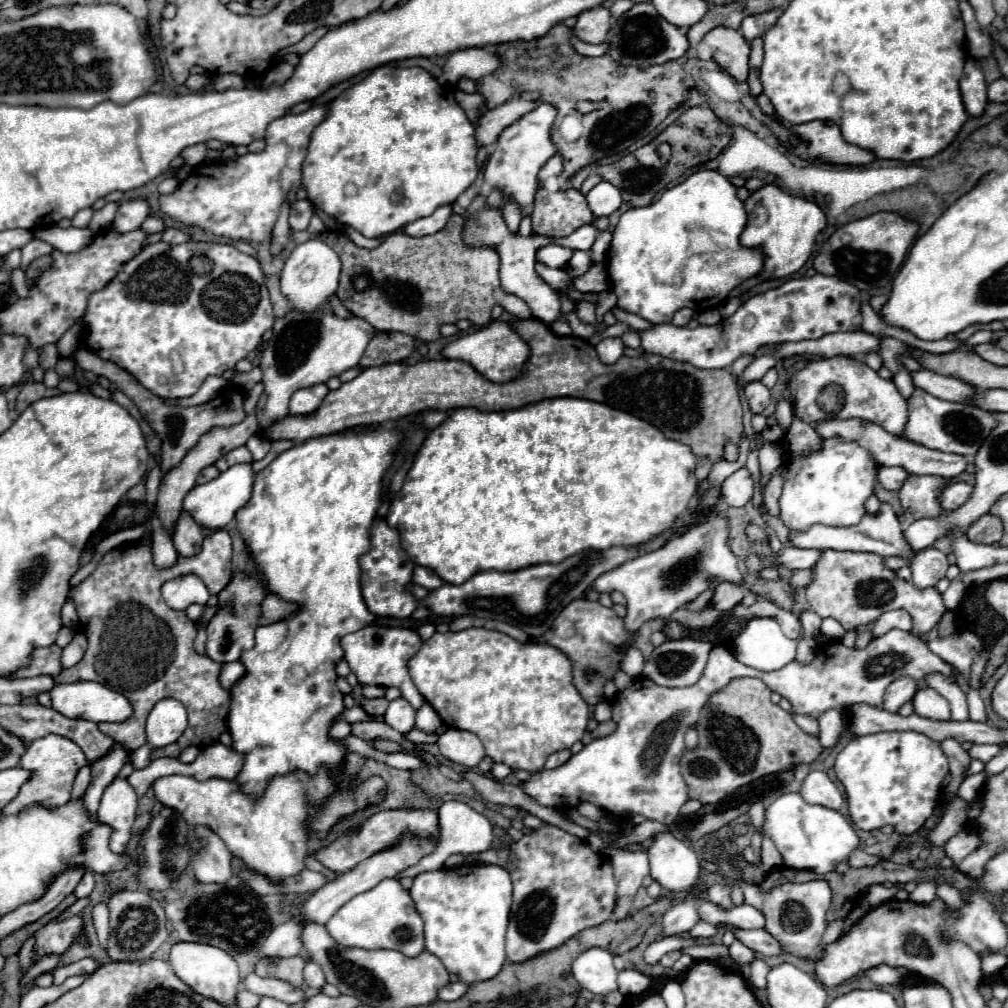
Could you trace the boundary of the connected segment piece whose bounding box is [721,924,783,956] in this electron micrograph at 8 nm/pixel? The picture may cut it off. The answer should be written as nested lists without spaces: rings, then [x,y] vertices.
[[[723,924],[721,928],[733,930],[735,936],[757,954],[763,954],[763,956],[781,956],[783,954],[781,944],[767,930],[741,930],[741,928],[727,926],[727,924]]]

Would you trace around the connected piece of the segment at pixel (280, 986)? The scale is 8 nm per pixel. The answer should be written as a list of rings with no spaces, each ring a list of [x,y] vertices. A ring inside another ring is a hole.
[[[251,972],[245,980],[243,980],[245,990],[257,994],[257,996],[269,996],[287,1004],[295,1004],[299,1000],[303,1000],[303,988],[293,988],[291,984],[283,982],[283,980],[275,980],[275,978],[261,978],[255,972]]]

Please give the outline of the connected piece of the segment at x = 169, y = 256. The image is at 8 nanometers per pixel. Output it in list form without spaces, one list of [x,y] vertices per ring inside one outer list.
[[[155,242],[145,246],[135,258],[131,258],[121,270],[119,274],[99,292],[93,292],[87,300],[87,310],[83,316],[83,324],[85,324],[85,344],[87,348],[97,354],[103,360],[111,360],[117,366],[125,368],[129,374],[133,374],[149,392],[153,392],[159,398],[187,398],[193,396],[199,386],[205,382],[205,378],[209,376],[223,376],[223,372],[233,370],[235,364],[243,358],[247,358],[251,352],[255,352],[255,348],[261,344],[261,338],[267,330],[273,328],[275,324],[275,312],[273,312],[273,304],[269,300],[269,292],[265,286],[265,276],[261,270],[261,264],[257,258],[239,252],[235,246],[231,244],[215,244],[215,242],[185,242],[185,244],[177,244],[171,246],[167,242]]]

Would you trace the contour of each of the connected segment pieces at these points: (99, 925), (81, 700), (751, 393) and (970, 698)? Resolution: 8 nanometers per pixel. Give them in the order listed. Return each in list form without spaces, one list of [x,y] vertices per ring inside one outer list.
[[[107,904],[93,906],[93,922],[95,922],[95,928],[97,928],[99,946],[101,946],[101,950],[107,950],[107,940],[109,940],[109,910],[107,910]]]
[[[97,682],[57,684],[51,692],[53,708],[67,718],[83,718],[91,722],[125,722],[133,716],[131,702]]]
[[[749,382],[745,386],[745,398],[747,398],[749,410],[753,414],[761,414],[769,406],[769,402],[771,402],[771,394],[769,394],[769,390],[761,382]]]
[[[969,690],[967,694],[967,702],[969,702],[969,712],[971,712],[971,720],[975,722],[987,722],[987,714],[985,714],[985,704],[979,698],[977,690]]]

